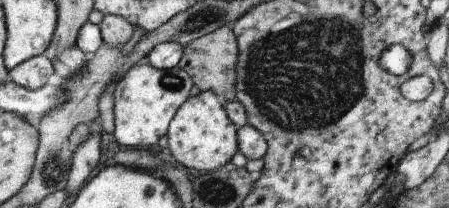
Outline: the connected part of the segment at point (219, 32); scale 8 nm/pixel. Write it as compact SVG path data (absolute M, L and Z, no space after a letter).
M224 25L210 34L198 37L183 46L182 56L177 67L190 78L192 84L200 91L211 90L223 102L235 100L235 64L238 49L231 27Z

